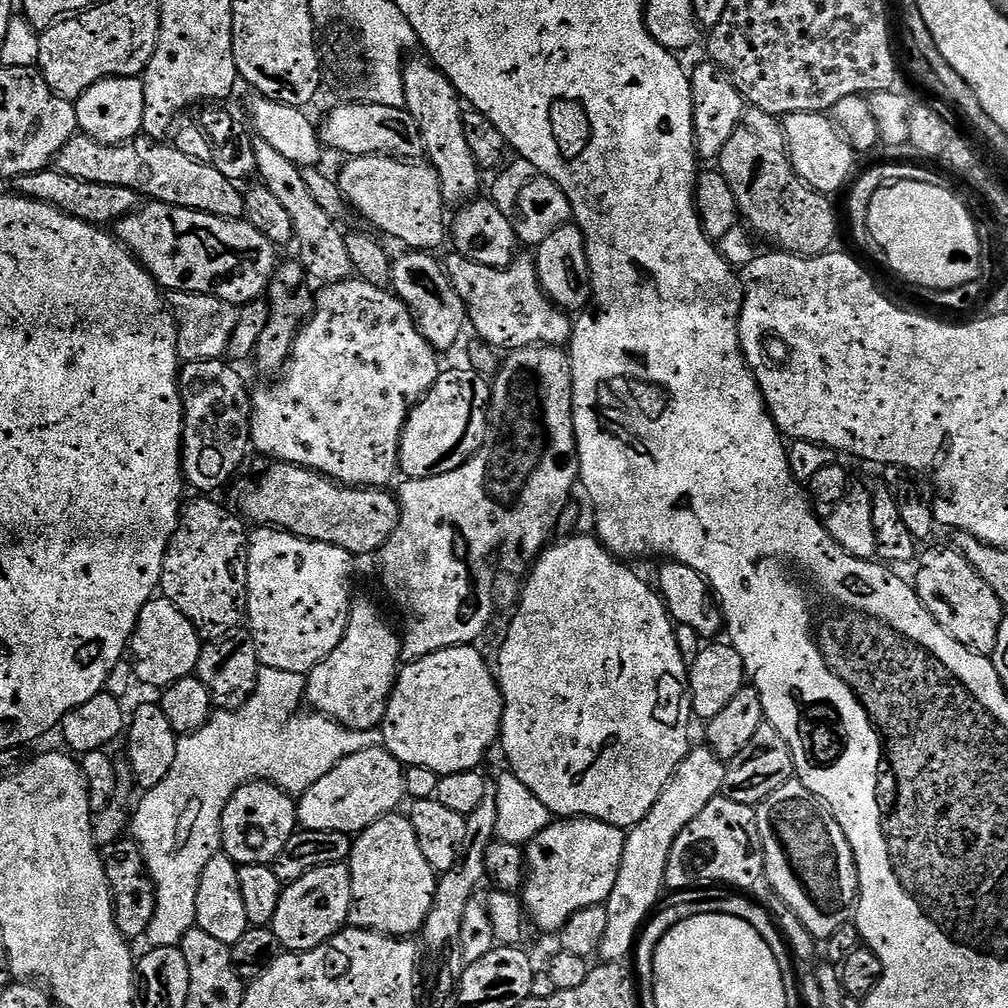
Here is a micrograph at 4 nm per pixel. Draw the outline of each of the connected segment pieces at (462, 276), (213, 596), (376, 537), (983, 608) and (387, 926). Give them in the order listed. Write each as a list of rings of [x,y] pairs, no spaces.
[[[452,254],[449,260],[443,261],[444,270],[448,273],[454,290],[458,290],[458,298],[468,307],[468,319],[471,327],[476,327],[476,332],[483,343],[493,349],[511,350],[514,348],[529,348],[531,344],[549,344],[555,348],[567,345],[572,338],[573,317],[549,298],[538,282],[536,261],[531,255],[517,255],[508,268],[491,268],[474,262],[463,254]]]
[[[212,498],[189,499],[181,507],[180,522],[168,543],[164,559],[164,573],[160,579],[159,591],[163,599],[174,602],[182,614],[191,622],[205,641],[221,640],[229,632],[237,631],[245,623],[248,614],[248,537],[245,521],[235,511],[227,512]]]
[[[273,463],[260,476],[257,484],[252,484],[240,496],[238,512],[245,521],[256,526],[278,528],[307,540],[317,540],[330,546],[338,546],[360,558],[367,552],[379,553],[380,547],[394,534],[400,517],[400,505],[391,491],[382,488],[350,488],[347,484],[338,484],[328,476],[320,476],[309,468],[299,468],[296,464]]]
[[[955,547],[928,548],[919,553],[914,587],[924,608],[962,646],[979,656],[991,657],[998,646],[998,630],[1006,619],[1006,606],[986,586],[982,574]]]
[[[393,814],[378,818],[352,842],[352,854],[346,863],[352,875],[352,909],[348,915],[348,924],[353,928],[365,928],[371,932],[380,932],[384,936],[412,938],[423,929],[426,914],[430,914],[430,906],[434,902],[434,890],[438,874],[426,862],[422,850],[418,846],[418,834],[414,834],[414,826],[407,815]]]

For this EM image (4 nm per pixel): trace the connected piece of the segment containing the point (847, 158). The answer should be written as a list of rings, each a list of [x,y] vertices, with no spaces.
[[[807,112],[806,114],[790,114],[783,117],[784,137],[788,147],[788,157],[796,175],[809,184],[815,192],[832,198],[835,192],[849,183],[853,175],[852,167],[858,160],[857,153],[852,151],[844,133],[836,126],[831,115],[823,112]]]

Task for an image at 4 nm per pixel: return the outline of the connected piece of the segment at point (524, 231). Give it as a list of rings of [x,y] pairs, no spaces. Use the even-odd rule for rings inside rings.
[[[519,158],[513,161],[513,164],[509,163],[499,173],[501,176],[493,182],[490,200],[495,211],[500,212],[502,218],[510,222],[510,226],[514,226],[514,234],[521,245],[539,246],[546,242],[546,238],[550,238],[550,234],[554,234],[554,230],[558,230],[558,226],[572,220],[572,207],[566,194],[562,194],[559,186],[550,178],[546,178],[546,174],[538,170],[538,166]]]

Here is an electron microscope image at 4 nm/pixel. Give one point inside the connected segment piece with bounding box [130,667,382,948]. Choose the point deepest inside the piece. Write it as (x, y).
(177, 825)

